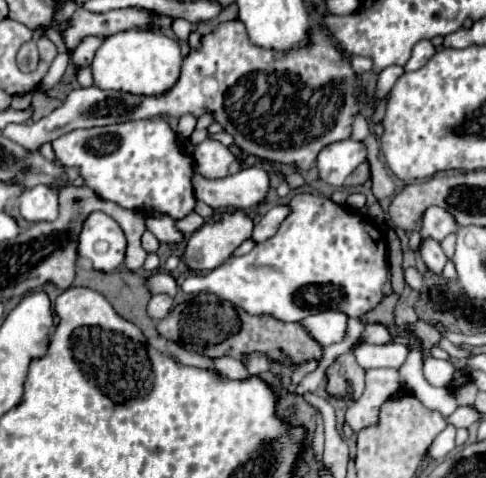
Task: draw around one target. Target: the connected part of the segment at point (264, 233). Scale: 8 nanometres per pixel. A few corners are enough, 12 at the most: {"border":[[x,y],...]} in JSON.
{"border":[[277,205],[257,221],[251,239],[267,241],[287,215],[287,205]]}

